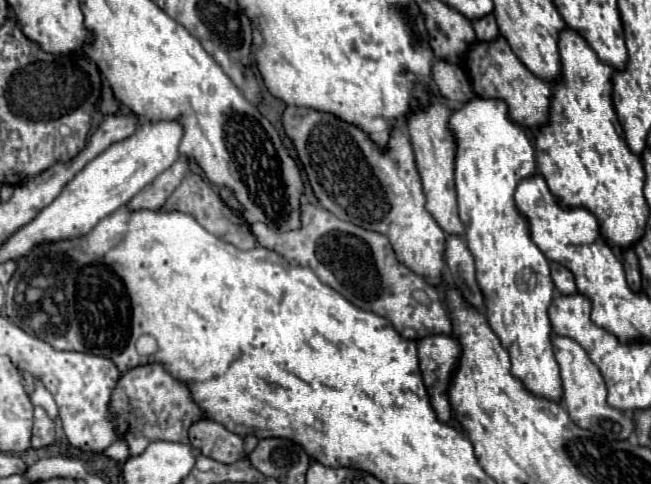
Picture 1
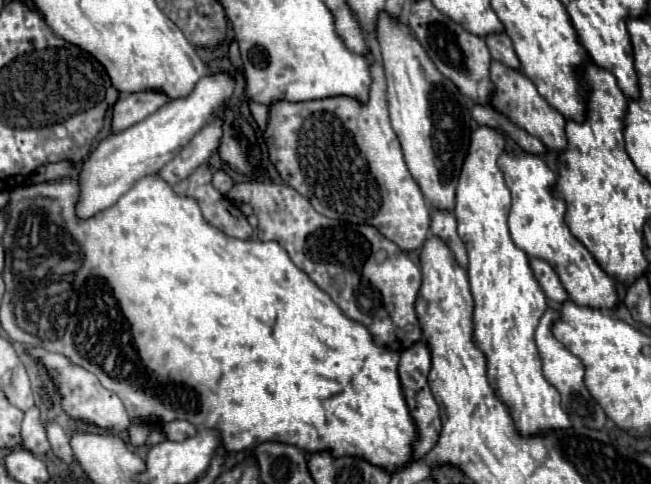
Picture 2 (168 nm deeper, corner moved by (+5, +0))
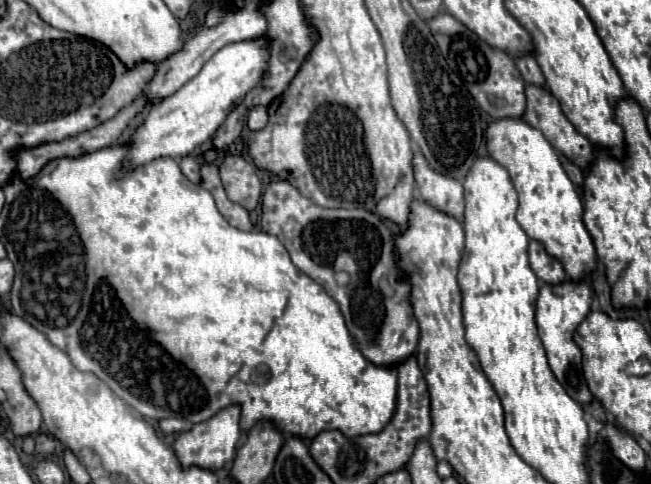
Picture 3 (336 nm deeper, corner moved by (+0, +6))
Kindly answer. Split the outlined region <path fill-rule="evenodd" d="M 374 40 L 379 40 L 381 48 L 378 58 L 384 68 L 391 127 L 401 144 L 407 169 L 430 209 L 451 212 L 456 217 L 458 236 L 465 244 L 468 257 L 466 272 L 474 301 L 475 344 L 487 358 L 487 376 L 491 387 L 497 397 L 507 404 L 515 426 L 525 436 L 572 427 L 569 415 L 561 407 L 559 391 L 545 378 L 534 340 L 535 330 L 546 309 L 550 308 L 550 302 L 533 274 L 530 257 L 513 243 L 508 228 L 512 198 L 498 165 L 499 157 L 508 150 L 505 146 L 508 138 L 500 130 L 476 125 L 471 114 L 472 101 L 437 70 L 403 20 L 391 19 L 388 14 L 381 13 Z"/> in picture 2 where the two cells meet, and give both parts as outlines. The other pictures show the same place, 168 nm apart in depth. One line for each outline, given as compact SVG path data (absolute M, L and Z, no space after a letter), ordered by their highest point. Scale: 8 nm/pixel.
M381 13L374 40L379 40L381 48L381 56L378 54L378 58L384 68L391 127L401 144L407 169L417 182L430 209L454 213L458 178L476 125L471 114L472 101L437 70L403 20L391 19L388 14Z
M475 125L458 178L454 215L458 236L465 244L468 257L466 272L474 301L475 344L485 353L487 376L495 394L507 404L519 432L529 436L567 429L572 427L572 423L565 409L561 407L559 391L545 378L542 360L534 340L535 330L546 309L550 308L550 302L533 274L530 257L513 243L510 236L508 215L512 198L498 165L499 157L508 150L505 141L508 142L508 138L502 131L490 126Z

